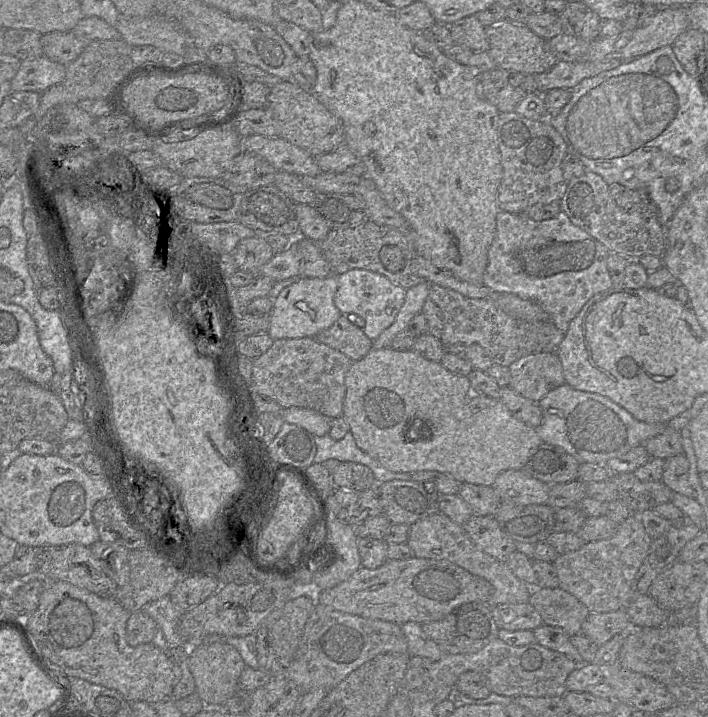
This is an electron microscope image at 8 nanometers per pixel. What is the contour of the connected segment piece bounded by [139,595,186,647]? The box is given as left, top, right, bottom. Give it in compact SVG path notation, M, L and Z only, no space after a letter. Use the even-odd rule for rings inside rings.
M169 595L146 603L139 611L148 614L156 621L166 638L168 647L170 645L186 645L178 634L179 619L186 611L177 610Z

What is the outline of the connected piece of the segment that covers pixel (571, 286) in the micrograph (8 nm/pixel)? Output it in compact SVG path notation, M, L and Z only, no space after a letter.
M500 210L496 216L496 233L488 251L482 284L493 292L515 294L537 303L549 314L555 326L566 332L572 319L593 296L613 286L607 270L609 253L602 243L573 224L563 211L551 219L536 221L525 214Z

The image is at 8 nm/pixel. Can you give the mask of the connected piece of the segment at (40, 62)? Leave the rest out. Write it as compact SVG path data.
M42 55L20 62L19 69L11 81L14 92L34 91L43 93L62 82L66 75L66 65Z

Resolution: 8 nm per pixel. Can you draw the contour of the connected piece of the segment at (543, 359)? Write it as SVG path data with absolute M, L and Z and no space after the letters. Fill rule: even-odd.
M556 352L524 356L510 366L510 387L523 397L539 402L547 393L565 383Z

